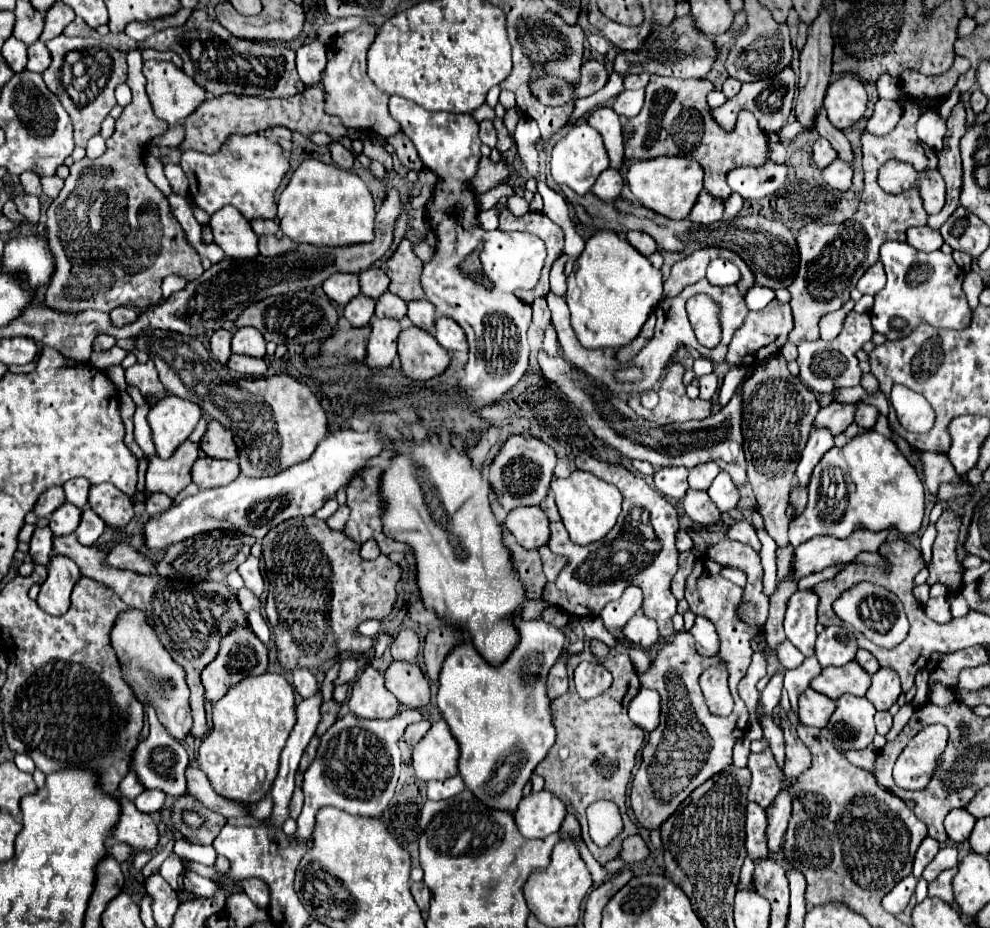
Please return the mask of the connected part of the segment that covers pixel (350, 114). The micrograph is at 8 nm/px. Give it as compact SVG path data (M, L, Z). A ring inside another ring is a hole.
M358 27L354 31L348 31L346 35L334 39L328 45L328 49L326 49L328 63L326 63L324 79L322 79L324 91L326 91L326 107L324 107L324 111L328 115L340 117L340 121L348 129L370 131L374 135L390 137L390 135L396 135L400 131L400 125L388 113L390 95L382 93L368 77L354 79L354 77L360 77L360 67L366 69L366 53L368 53L374 37L376 37L376 31L372 27ZM356 59L360 61L360 67L358 67L358 63L354 63ZM350 67L352 67L352 71L350 71Z

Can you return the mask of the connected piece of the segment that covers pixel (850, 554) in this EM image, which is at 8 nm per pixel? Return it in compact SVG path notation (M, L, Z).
M868 529L854 531L846 539L818 535L794 549L794 561L788 573L790 581L798 581L810 573L822 571L830 565L850 563L862 551L878 551L888 533L868 533Z

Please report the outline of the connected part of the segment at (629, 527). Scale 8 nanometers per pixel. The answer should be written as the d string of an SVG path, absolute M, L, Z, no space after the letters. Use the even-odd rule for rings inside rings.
M580 453L576 457L576 467L616 485L624 497L622 513L608 537L584 547L570 541L562 523L550 523L552 535L548 547L552 553L566 557L568 563L560 571L558 579L546 585L542 597L568 615L584 617L598 615L604 605L618 599L628 585L636 585L644 591L644 613L656 619L660 637L668 639L674 633L672 617L676 615L678 605L676 597L670 593L670 581L678 569L676 533L680 529L674 505L668 503L656 489L652 489L640 475L628 471L622 465L612 465Z

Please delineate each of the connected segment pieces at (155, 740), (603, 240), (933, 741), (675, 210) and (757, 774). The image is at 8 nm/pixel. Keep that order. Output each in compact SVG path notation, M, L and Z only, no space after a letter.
M146 707L146 713L148 713L148 721L150 721L150 735L136 747L136 751L132 755L132 769L136 769L136 775L140 777L140 781L146 789L160 789L166 795L176 799L186 793L184 771L188 767L188 753L182 747L182 743L178 743L176 739L172 739L166 733L166 729L156 719L156 713L152 707Z
M596 233L590 237L568 277L566 303L572 311L572 329L586 349L620 349L632 343L660 299L660 269L654 269L642 253L636 253L636 249L616 233Z
M928 725L912 737L894 765L896 785L912 791L924 789L946 749L946 741L948 729L944 725Z
M656 157L648 161L638 161L638 163L632 163L626 173L628 187L634 193L634 197L640 201L640 205L668 219L688 217L688 213L692 211L698 199L698 193L702 191L702 177L704 173L698 161L692 161L686 157Z
M766 749L762 753L750 753L748 769L752 773L752 783L748 789L748 801L758 803L760 807L768 807L772 803L772 789L782 789L782 771L772 777L772 751Z

